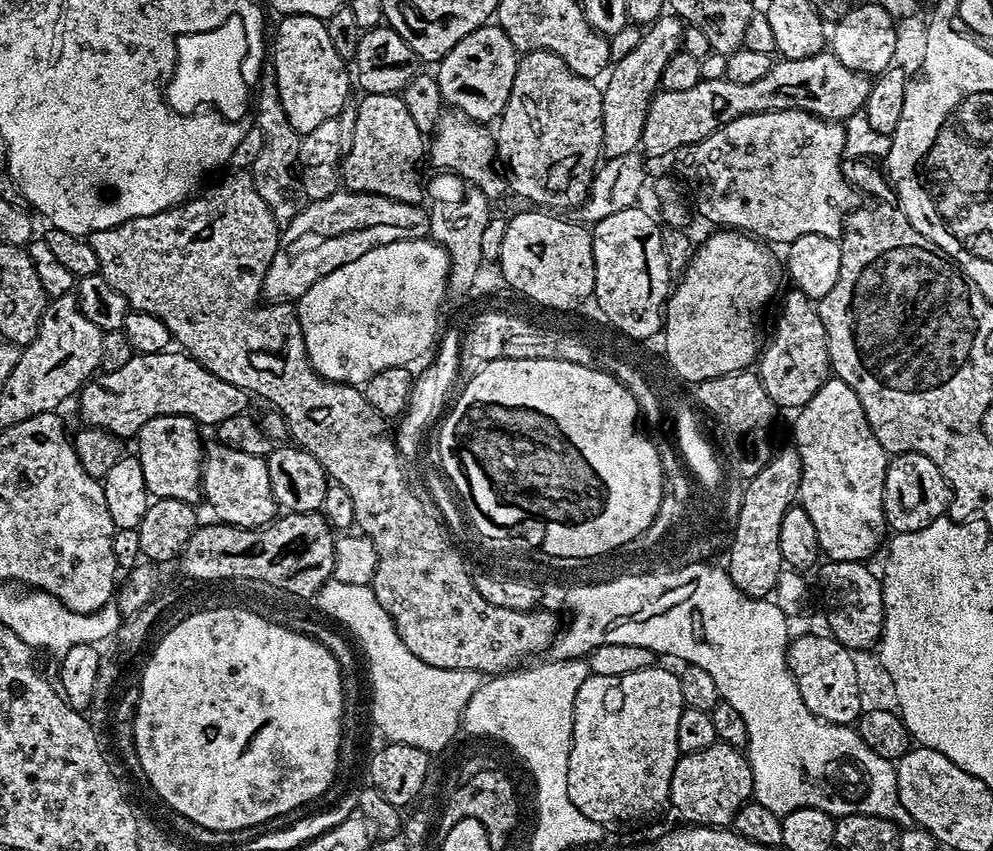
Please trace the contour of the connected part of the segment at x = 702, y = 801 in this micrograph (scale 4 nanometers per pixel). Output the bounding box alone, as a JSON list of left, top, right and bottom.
[670,742,752,828]

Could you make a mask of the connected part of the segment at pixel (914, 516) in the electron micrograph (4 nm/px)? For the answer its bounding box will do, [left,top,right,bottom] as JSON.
[882,452,952,533]

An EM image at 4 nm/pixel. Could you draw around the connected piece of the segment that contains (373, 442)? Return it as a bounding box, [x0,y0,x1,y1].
[90,170,558,674]

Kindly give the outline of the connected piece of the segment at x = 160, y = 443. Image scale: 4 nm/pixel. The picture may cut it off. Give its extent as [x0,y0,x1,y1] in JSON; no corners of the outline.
[135,416,202,505]

